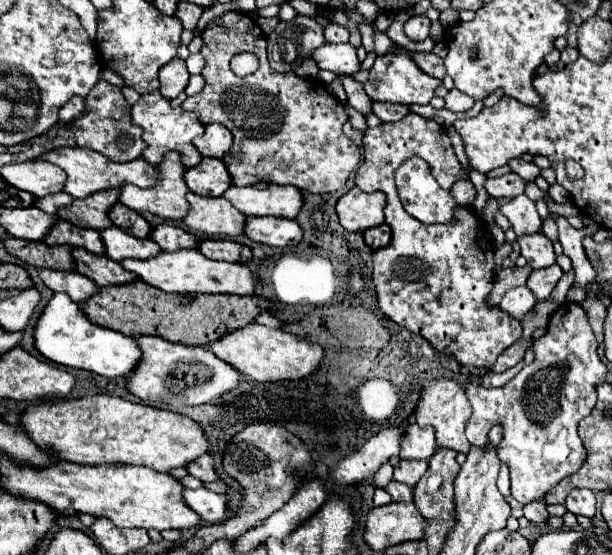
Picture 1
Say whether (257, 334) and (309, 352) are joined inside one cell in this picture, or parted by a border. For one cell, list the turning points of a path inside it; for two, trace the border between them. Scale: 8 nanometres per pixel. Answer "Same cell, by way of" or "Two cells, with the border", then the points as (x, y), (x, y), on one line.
Same cell, by way of (302, 354)

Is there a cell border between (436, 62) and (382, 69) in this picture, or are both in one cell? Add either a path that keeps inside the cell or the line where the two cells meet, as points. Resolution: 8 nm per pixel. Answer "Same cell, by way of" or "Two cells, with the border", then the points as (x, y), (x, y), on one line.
Two cells, with the border (410, 54), (416, 65), (424, 73), (442, 80)

